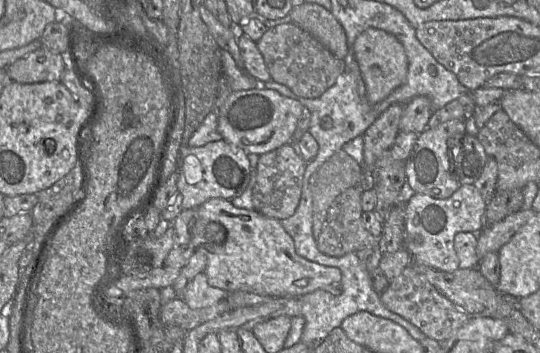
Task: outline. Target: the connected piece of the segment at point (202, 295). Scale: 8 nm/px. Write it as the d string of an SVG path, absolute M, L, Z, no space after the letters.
M205 272L197 274L183 291L183 301L191 309L201 309L226 300L228 292L209 285Z

